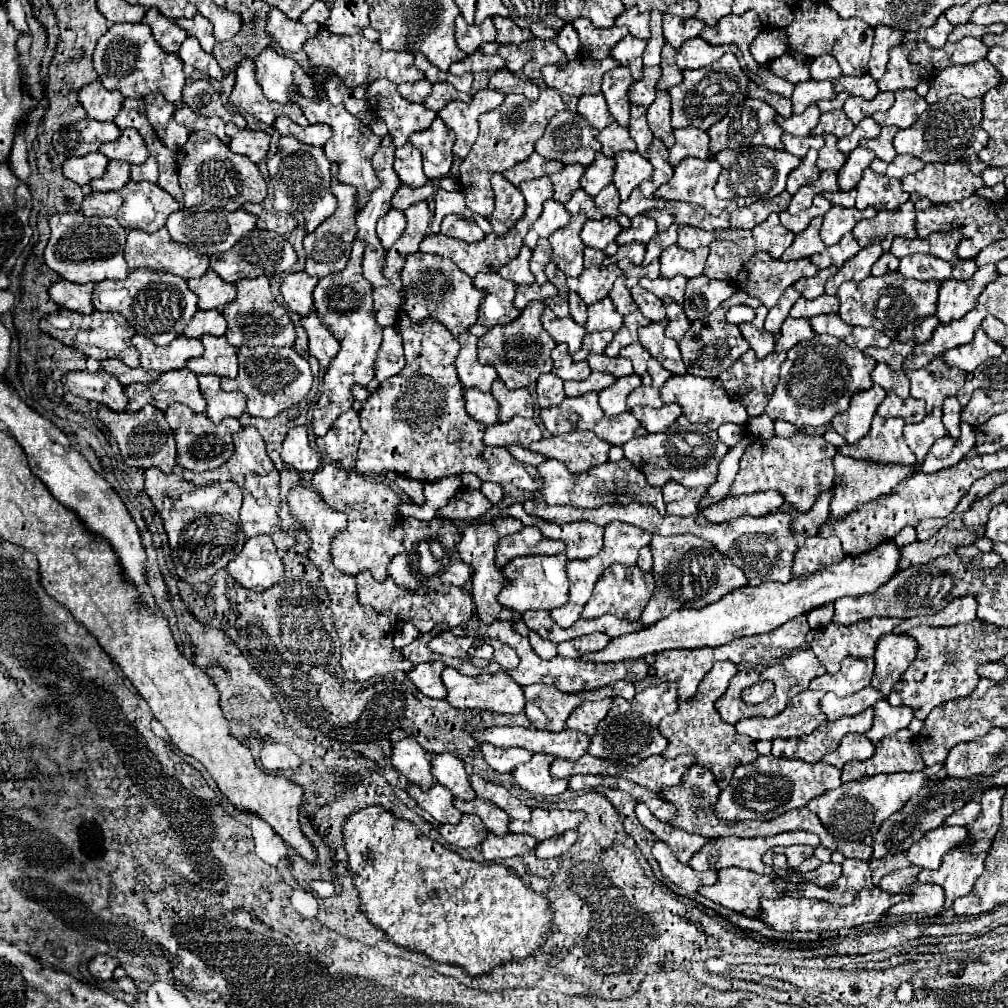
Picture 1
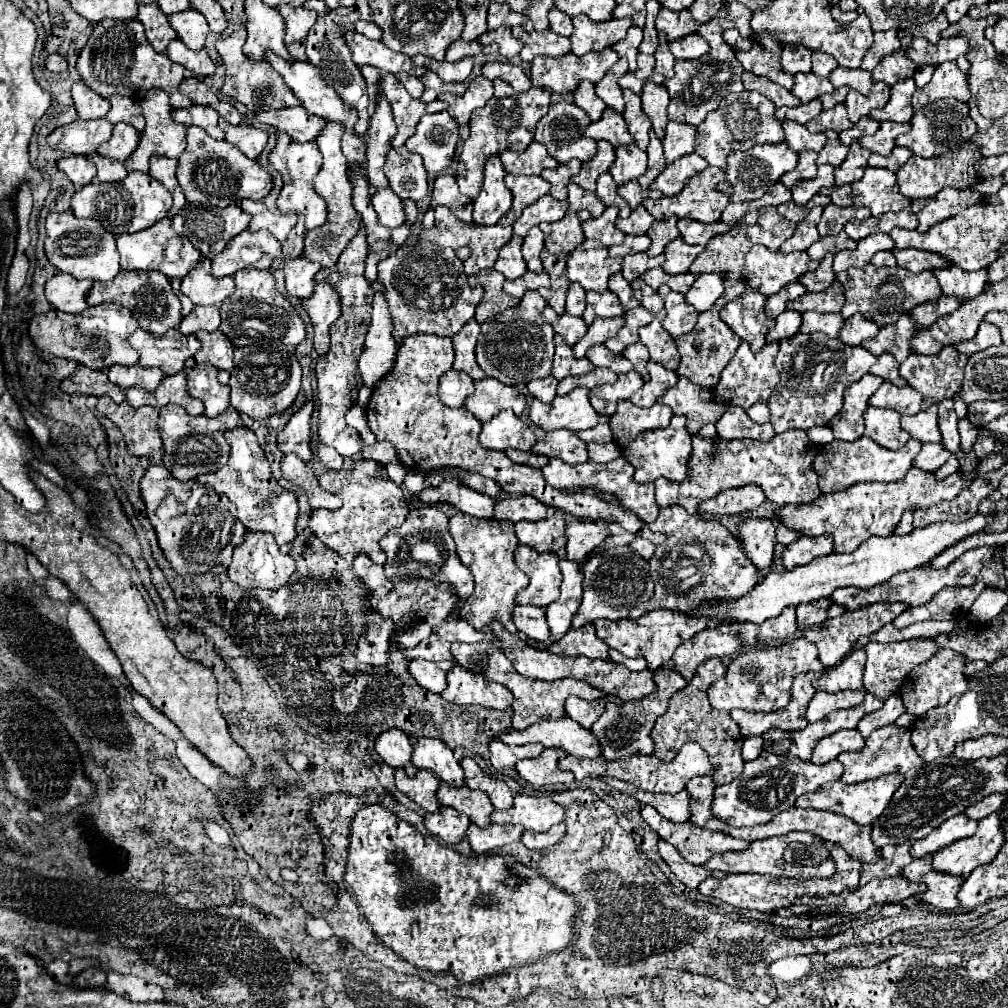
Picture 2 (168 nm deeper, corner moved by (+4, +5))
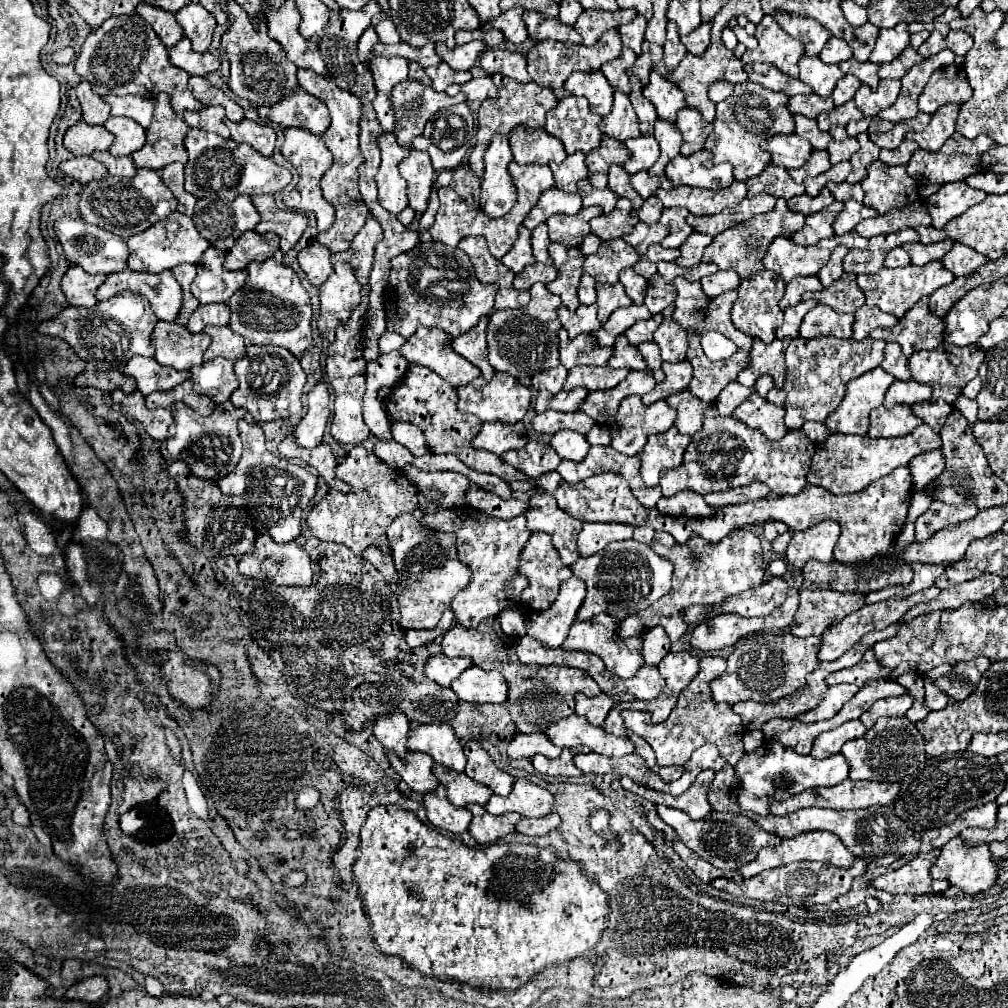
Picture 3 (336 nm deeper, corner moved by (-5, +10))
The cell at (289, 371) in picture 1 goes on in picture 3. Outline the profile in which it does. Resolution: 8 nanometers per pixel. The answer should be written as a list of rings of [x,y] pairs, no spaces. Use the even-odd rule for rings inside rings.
[[[255,344],[247,346],[245,358],[235,362],[235,376],[239,380],[239,388],[233,392],[231,402],[233,406],[241,406],[251,412],[257,422],[287,418],[301,412],[301,392],[307,382],[307,374],[303,372],[299,358],[287,348]]]

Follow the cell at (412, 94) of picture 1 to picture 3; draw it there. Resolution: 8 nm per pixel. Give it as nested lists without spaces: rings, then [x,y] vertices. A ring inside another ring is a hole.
[[[409,62],[409,78],[411,80],[417,80],[417,82],[423,82],[427,86],[431,86],[431,79],[425,73],[425,70],[417,64],[417,62]]]

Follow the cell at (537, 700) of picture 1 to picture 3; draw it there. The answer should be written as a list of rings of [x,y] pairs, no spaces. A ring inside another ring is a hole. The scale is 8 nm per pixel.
[[[489,618],[481,622],[477,630],[465,630],[461,624],[457,624],[443,634],[441,646],[443,646],[443,654],[451,658],[467,656],[473,660],[473,666],[483,668],[483,670],[497,670],[503,674],[503,678],[509,684],[507,706],[517,726],[517,732],[523,732],[523,734],[543,732],[551,724],[571,716],[575,710],[573,696],[577,692],[589,698],[601,694],[597,682],[583,670],[563,668],[563,666],[533,666],[533,664],[525,666],[521,664],[519,658],[513,654],[513,638],[501,630],[497,618]]]

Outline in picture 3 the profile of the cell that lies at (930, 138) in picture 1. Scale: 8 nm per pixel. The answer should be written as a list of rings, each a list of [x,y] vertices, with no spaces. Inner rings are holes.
[[[945,104],[937,108],[935,114],[931,114],[931,122],[923,132],[909,132],[905,138],[915,140],[923,150],[929,150],[929,152],[939,150],[941,144],[955,134],[959,108],[961,106],[957,104]]]

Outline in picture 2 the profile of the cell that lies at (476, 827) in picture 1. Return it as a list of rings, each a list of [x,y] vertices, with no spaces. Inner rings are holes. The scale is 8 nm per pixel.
[[[440,807],[440,811],[436,811],[436,813],[426,813],[424,825],[426,825],[428,833],[438,837],[440,841],[458,843],[466,837],[470,819],[452,807]]]

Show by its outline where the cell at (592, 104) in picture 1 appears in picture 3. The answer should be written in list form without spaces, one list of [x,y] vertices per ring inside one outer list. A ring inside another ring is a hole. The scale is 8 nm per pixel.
[[[595,70],[593,74],[571,74],[569,82],[565,82],[565,90],[575,96],[585,96],[591,104],[591,110],[599,116],[607,116],[611,112],[613,88],[599,70]]]

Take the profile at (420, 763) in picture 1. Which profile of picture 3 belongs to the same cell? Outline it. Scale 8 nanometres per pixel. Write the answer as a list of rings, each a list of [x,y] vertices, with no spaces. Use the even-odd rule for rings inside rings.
[[[403,712],[397,714],[389,714],[389,716],[381,716],[375,722],[373,728],[375,738],[387,748],[393,750],[395,754],[399,754],[401,758],[407,756],[407,738],[409,738],[409,720]]]

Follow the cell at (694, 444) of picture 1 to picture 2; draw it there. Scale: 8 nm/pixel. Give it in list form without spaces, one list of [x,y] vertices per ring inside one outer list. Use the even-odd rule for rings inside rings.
[[[672,417],[670,425],[666,429],[646,431],[638,435],[624,451],[622,457],[628,459],[628,463],[636,469],[636,483],[652,483],[658,477],[666,477],[670,481],[682,481],[686,477],[686,463],[692,451],[692,435],[684,429],[682,417]]]

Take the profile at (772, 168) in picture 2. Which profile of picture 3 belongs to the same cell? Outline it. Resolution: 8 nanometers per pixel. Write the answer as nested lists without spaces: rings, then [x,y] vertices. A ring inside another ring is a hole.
[[[797,134],[765,138],[761,142],[761,148],[771,154],[771,164],[783,166],[787,170],[803,166],[813,152],[813,146],[807,140],[799,138]]]

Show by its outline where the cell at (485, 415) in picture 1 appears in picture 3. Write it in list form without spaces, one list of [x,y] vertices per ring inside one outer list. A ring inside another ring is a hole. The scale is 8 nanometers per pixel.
[[[419,328],[399,350],[411,364],[425,364],[435,370],[453,388],[473,382],[479,376],[477,366],[449,348],[449,334],[437,328]]]

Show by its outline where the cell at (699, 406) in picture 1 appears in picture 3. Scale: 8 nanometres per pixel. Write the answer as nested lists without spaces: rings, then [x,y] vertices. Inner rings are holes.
[[[689,390],[669,396],[667,404],[677,410],[677,418],[675,418],[677,430],[681,430],[681,434],[689,434],[689,436],[693,436],[695,432],[701,430],[705,412],[713,406],[711,402],[701,402]]]

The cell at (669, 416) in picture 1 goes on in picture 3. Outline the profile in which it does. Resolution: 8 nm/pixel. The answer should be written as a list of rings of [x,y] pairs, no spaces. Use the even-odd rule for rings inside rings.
[[[639,396],[625,398],[609,428],[613,438],[611,448],[627,456],[639,454],[651,434],[665,432],[673,426],[675,414],[677,412],[665,400],[645,406]]]

